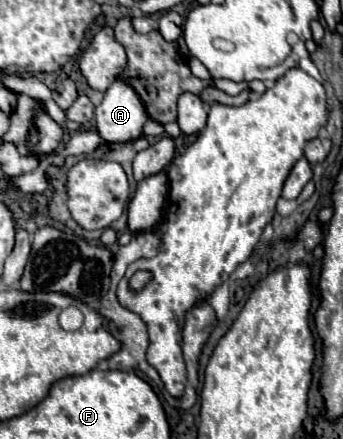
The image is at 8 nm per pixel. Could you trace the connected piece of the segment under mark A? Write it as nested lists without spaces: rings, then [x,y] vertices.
[[[117,79],[105,91],[103,101],[95,107],[99,137],[109,143],[125,143],[141,137],[147,119],[149,115],[141,97],[123,79]]]

